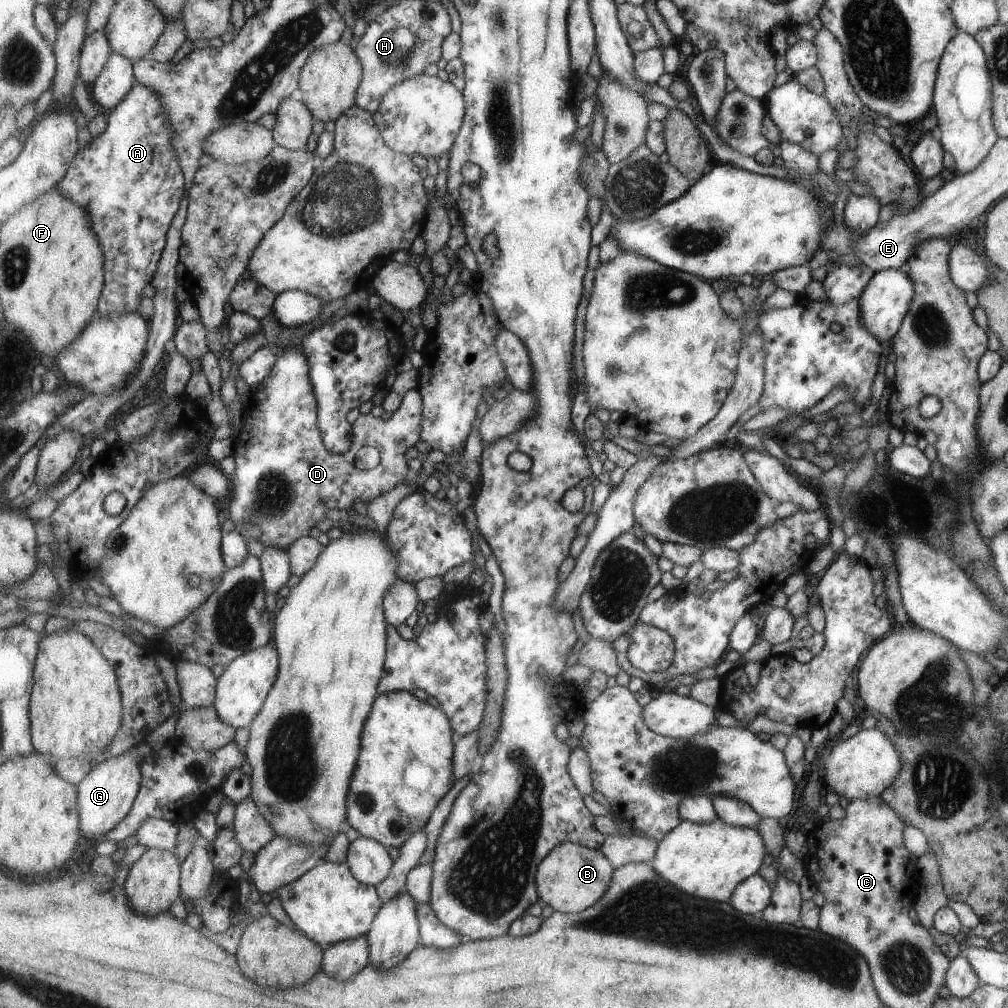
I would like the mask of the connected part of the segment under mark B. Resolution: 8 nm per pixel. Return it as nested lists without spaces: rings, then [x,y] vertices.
[[[561,842],[539,864],[536,881],[540,902],[560,913],[581,913],[594,906],[602,897],[613,878],[614,865],[602,850],[586,848],[573,842]]]

